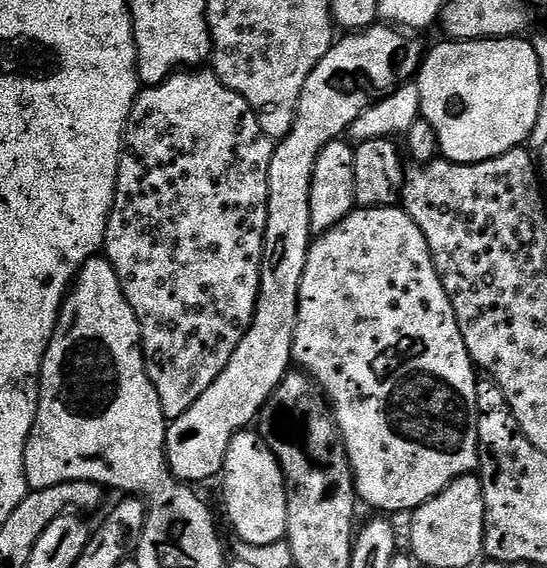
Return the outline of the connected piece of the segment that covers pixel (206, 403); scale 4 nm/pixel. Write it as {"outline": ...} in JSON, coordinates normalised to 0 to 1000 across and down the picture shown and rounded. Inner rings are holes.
{"outline":[[[686,40],[682,49],[664,49],[658,56],[627,62],[585,102],[578,123],[563,130],[563,144],[556,144],[556,158],[548,158],[548,180],[541,187],[541,208],[534,215],[534,229],[521,243],[506,248],[497,278],[497,292],[490,306],[494,322],[494,354],[490,356],[490,391],[486,393],[486,424],[479,449],[479,481],[475,482],[475,511],[468,546],[461,560],[461,574],[453,588],[431,609],[431,623],[417,644],[329,729],[329,736],[309,741],[303,757],[303,813],[309,829],[324,842],[349,856],[362,856],[367,845],[384,845],[404,833],[417,785],[424,771],[444,757],[455,755],[472,738],[479,717],[490,701],[512,680],[512,673],[532,653],[537,632],[537,590],[545,565],[545,533],[548,532],[548,496],[556,489],[556,475],[563,461],[570,410],[567,407],[567,329],[570,327],[570,299],[578,292],[578,278],[585,264],[600,250],[631,241],[638,234],[644,215],[665,201],[680,185],[691,181],[700,169],[720,160],[731,148],[755,143],[764,132],[764,121],[775,104],[775,85],[757,70],[748,70],[740,55],[704,40]]]}

